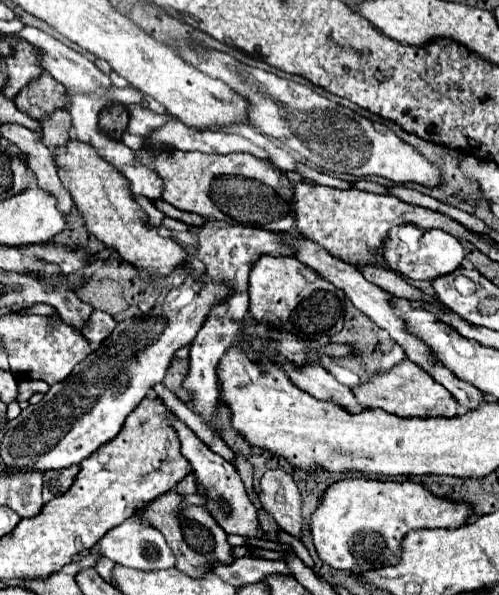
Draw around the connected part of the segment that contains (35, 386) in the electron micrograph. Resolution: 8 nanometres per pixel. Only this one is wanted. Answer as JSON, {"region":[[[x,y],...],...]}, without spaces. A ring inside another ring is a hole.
{"region":[[[22,381],[18,385],[18,399],[16,401],[28,401],[30,395],[34,395],[34,393],[46,393],[48,389],[50,389],[50,385],[44,381]]]}

